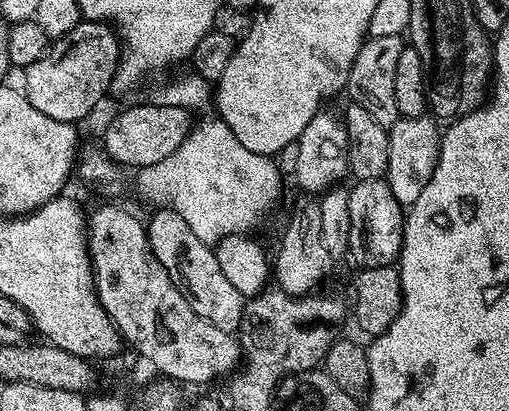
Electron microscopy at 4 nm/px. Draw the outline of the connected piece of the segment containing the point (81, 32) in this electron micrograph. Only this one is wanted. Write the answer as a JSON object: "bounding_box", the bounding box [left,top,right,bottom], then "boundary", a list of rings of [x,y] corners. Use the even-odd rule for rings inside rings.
{"bounding_box":[22,19,120,124],"boundary":[[[81,19],[66,36],[53,39],[43,56],[23,69],[22,91],[34,110],[67,124],[84,120],[96,108],[104,91],[112,88],[116,66],[120,62],[120,37],[107,22]]]}

